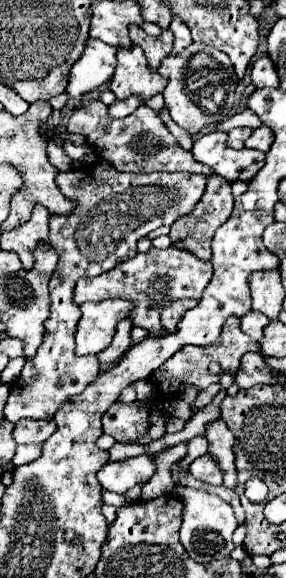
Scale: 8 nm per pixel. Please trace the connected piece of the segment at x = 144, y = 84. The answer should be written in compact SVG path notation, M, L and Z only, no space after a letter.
M121 48L117 50L117 68L109 80L109 88L115 92L117 100L127 100L129 96L139 96L143 102L161 94L167 82L159 72L151 72L147 58L141 48Z

